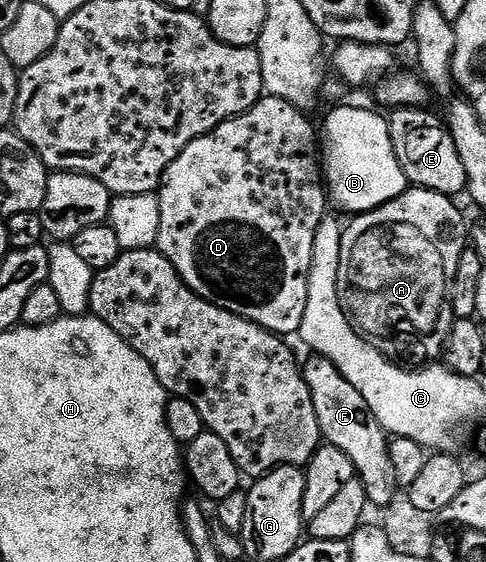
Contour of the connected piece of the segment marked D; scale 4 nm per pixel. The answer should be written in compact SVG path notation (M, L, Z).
M262 95L255 106L251 106L243 114L223 122L213 132L206 136L195 138L171 162L171 166L163 174L159 195L159 214L161 225L159 226L157 251L161 252L175 266L175 270L181 275L181 280L199 298L227 310L244 320L255 322L261 328L269 332L275 332L282 338L300 333L303 314L307 310L307 290L309 279L313 269L313 255L315 254L315 234L319 230L321 221L326 219L325 204L327 205L327 185L323 179L322 157L319 155L319 132L313 129L313 124L304 111L297 109L283 98Z

